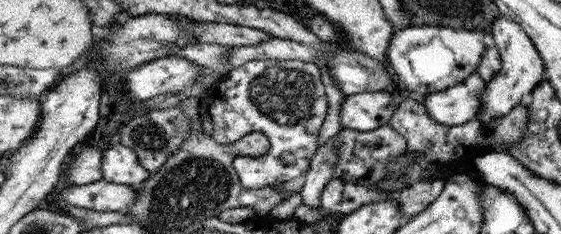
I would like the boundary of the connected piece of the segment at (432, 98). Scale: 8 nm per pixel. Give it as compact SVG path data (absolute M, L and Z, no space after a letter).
M473 72L468 79L452 88L429 94L423 103L431 119L449 126L463 125L479 119L479 110L483 110L481 92L485 86L481 76Z

